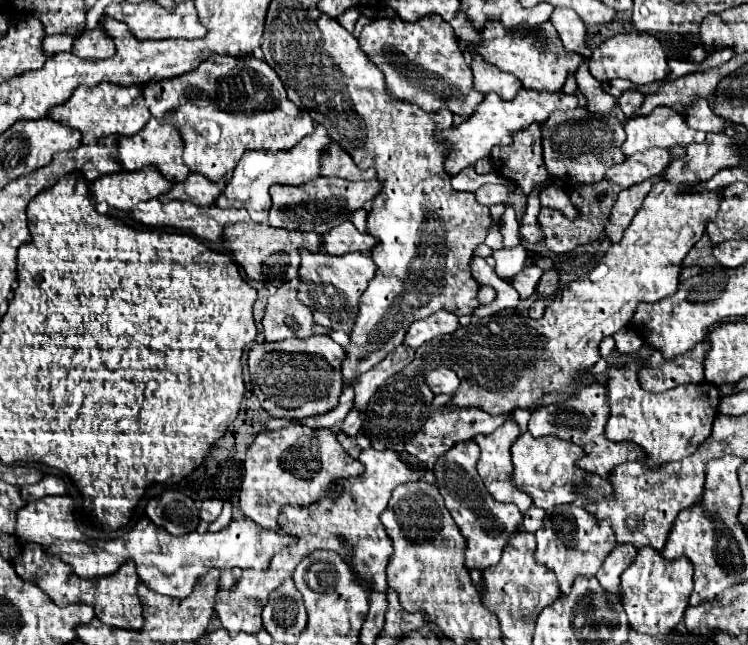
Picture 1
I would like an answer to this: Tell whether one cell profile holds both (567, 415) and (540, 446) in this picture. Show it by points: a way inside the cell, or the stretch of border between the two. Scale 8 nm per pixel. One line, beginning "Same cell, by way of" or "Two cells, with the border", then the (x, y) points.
Two cells, with the border (527, 432), (530, 432), (534, 437), (556, 436), (579, 445), (584, 449), (584, 456), (579, 461), (576, 461), (575, 466), (590, 473)

